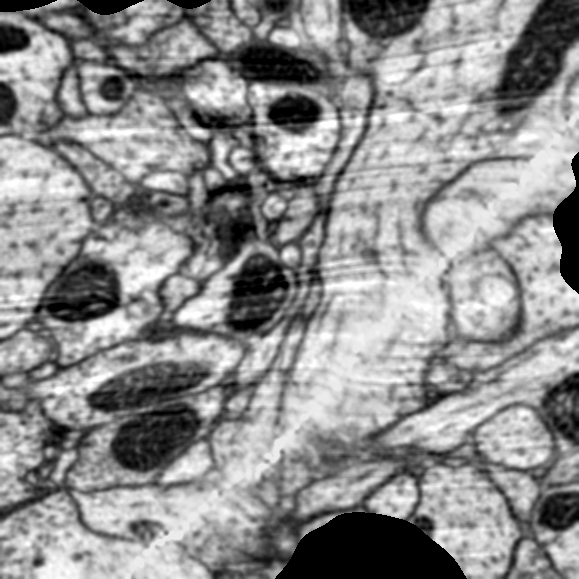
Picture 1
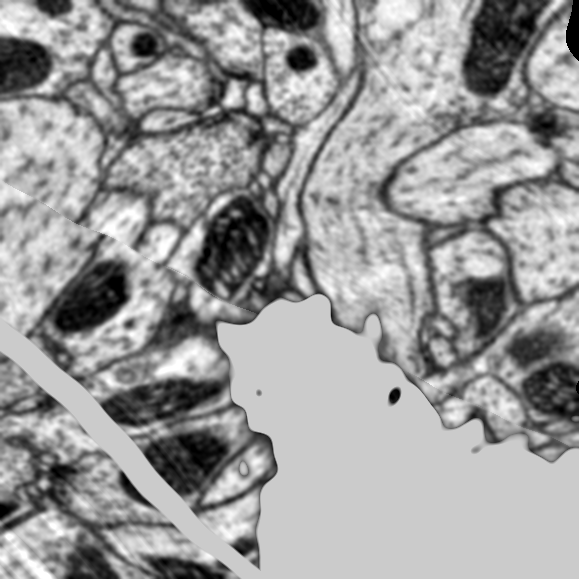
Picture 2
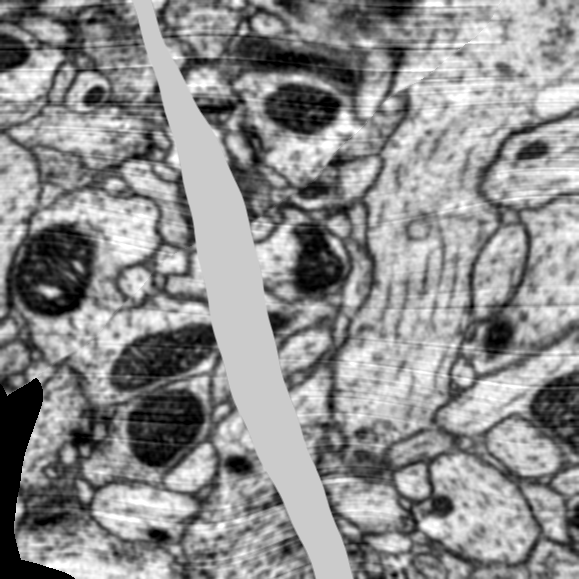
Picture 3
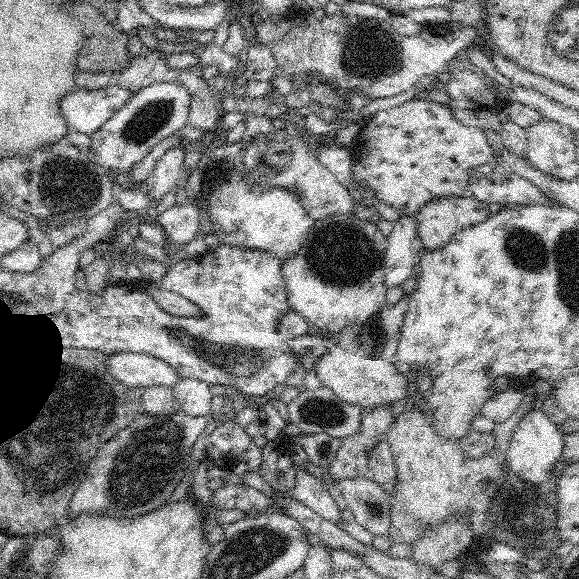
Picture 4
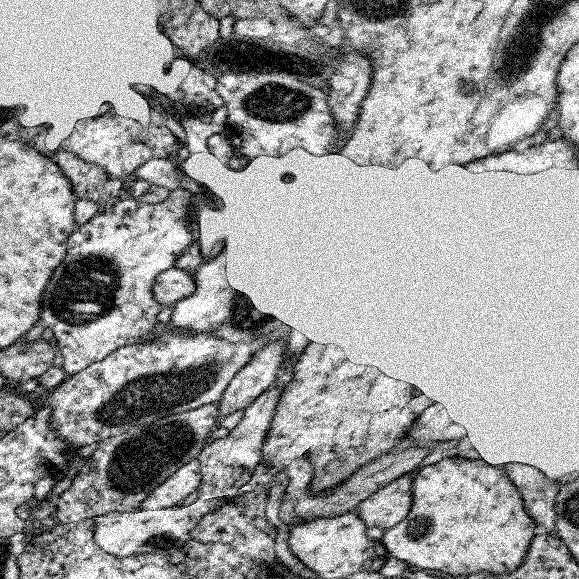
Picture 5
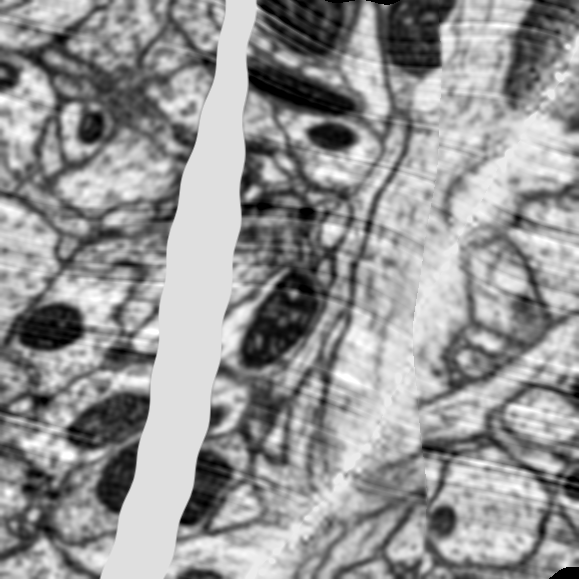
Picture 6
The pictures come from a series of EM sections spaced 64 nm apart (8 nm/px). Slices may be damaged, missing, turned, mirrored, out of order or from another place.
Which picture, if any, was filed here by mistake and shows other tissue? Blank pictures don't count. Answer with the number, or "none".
4

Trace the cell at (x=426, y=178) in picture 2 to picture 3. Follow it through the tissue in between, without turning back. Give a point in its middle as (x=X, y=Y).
(x=575, y=155)

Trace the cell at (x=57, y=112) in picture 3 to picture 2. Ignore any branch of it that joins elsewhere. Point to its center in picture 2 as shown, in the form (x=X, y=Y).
(x=183, y=83)

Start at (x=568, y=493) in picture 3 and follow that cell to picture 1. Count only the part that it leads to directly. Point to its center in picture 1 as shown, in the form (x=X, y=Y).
(x=566, y=471)

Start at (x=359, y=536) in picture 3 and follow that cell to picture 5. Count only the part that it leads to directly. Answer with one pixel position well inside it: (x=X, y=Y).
(x=278, y=486)

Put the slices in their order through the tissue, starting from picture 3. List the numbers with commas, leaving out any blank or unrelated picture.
3, 5, 1, 6, 2

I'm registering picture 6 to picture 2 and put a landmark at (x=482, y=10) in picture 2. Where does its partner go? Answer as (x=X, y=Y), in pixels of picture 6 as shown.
(x=520, y=26)

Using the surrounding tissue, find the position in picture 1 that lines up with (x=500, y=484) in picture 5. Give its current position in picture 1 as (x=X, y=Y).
(x=490, y=490)

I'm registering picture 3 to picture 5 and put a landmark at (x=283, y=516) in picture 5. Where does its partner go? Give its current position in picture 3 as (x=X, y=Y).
(x=327, y=477)

